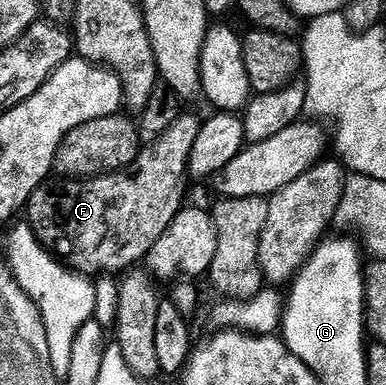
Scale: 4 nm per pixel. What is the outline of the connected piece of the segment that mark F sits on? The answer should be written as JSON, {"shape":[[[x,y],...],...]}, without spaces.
{"shape":[[[188,111],[181,112],[178,119],[157,141],[149,141],[141,148],[134,163],[126,171],[105,173],[102,177],[83,179],[52,179],[40,185],[26,206],[27,224],[31,225],[35,240],[47,247],[67,268],[85,275],[101,273],[120,275],[145,260],[148,252],[179,215],[184,200],[184,176],[190,173],[190,158],[198,131],[202,124]]]}

